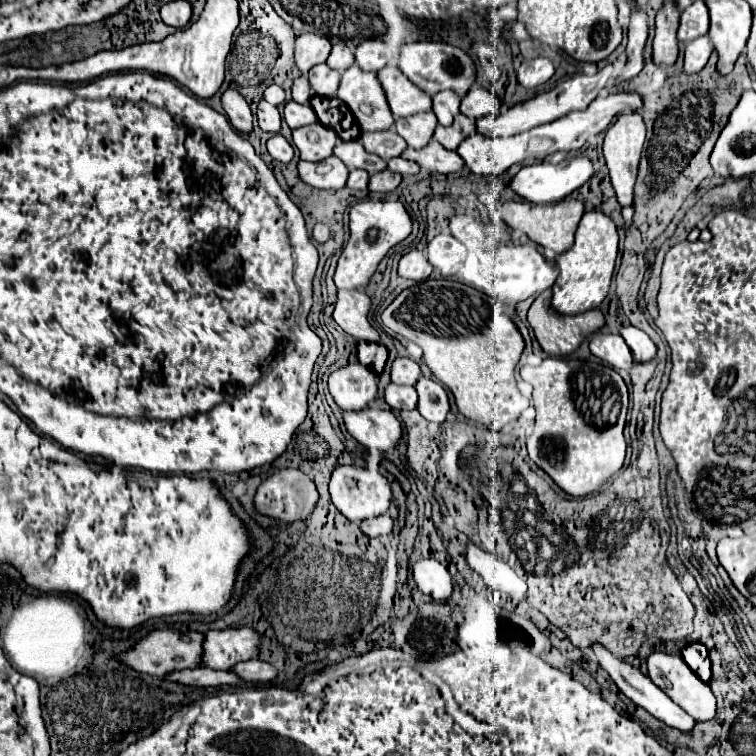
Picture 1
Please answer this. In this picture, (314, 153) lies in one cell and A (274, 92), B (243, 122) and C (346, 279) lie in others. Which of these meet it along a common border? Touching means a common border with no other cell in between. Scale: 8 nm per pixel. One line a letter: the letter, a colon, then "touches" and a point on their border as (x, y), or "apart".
A: apart
B: apart
C: apart

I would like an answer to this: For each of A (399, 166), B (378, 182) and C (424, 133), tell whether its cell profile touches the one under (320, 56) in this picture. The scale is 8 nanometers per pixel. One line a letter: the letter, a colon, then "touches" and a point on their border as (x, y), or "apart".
A: apart
B: apart
C: apart

